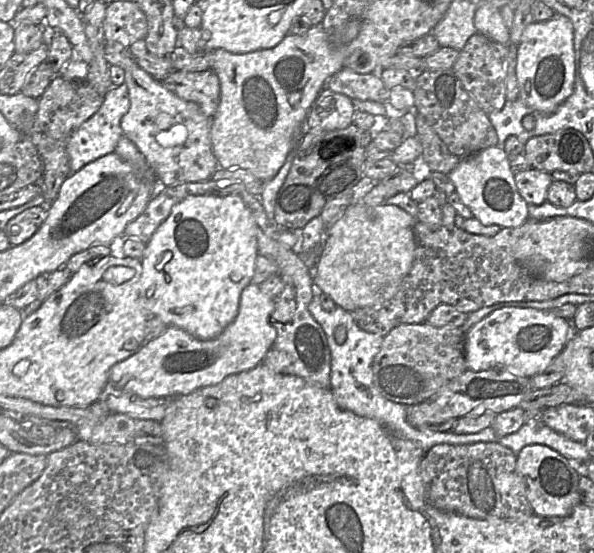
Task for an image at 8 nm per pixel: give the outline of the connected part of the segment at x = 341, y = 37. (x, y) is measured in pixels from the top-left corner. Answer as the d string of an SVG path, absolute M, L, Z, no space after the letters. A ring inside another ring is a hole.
M178 18L176 28L178 28L181 47L191 54L212 57L212 71L220 81L220 102L211 119L212 152L218 161L219 168L245 169L265 182L279 172L288 154L301 140L303 135L301 129L303 127L305 133L308 113L320 93L327 87L328 80L344 68L344 62L348 57L348 44L358 36L361 21L353 18L333 32L328 32L321 24L317 24L305 34L286 35L271 49L246 54L233 54L225 50L204 51L204 34L200 28L187 27L183 19Z

